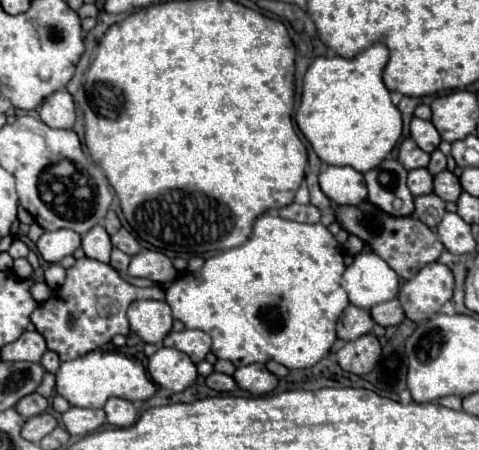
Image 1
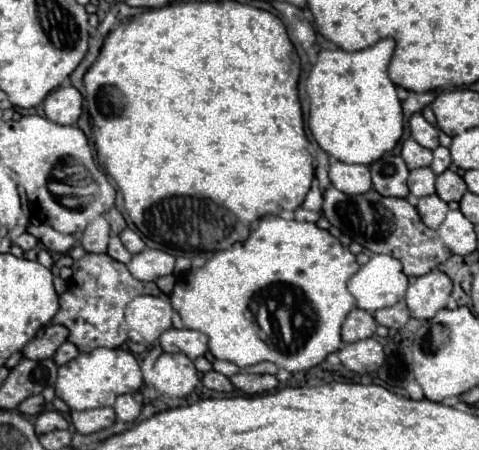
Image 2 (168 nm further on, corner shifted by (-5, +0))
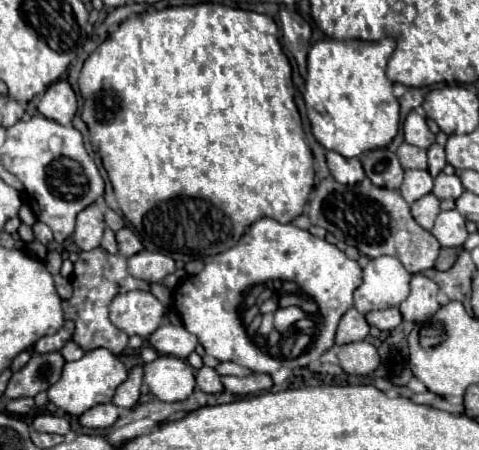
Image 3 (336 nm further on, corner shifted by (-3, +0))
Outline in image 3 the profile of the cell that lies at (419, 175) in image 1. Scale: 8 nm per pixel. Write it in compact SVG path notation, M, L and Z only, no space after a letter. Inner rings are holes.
M406 171L400 193L406 203L414 203L432 191L432 175L428 171Z

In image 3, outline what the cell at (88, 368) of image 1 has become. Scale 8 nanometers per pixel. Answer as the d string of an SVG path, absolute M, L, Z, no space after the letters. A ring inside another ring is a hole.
M92 349L82 359L64 365L60 381L48 389L48 399L68 415L82 415L86 409L98 403L110 403L116 387L126 379L126 375L128 371L122 361L108 349Z

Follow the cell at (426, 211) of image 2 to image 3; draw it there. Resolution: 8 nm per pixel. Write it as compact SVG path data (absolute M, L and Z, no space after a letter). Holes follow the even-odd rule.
M428 193L426 197L414 201L414 203L410 205L410 211L412 211L412 217L416 219L416 223L418 223L420 227L424 227L424 229L430 231L432 225L434 225L436 215L440 213L440 199L434 197L432 193Z

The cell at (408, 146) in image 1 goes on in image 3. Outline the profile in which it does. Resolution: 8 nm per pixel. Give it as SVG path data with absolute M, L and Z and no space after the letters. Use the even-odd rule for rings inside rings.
M402 143L396 151L400 163L402 163L402 169L428 169L428 163L426 163L426 151L420 149L420 147L414 147L410 143Z

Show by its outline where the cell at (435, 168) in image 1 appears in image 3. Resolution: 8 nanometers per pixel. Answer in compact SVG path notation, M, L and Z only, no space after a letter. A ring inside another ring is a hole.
M434 143L428 149L428 171L432 177L436 177L446 165L446 155L444 155L444 147L440 147L438 143Z

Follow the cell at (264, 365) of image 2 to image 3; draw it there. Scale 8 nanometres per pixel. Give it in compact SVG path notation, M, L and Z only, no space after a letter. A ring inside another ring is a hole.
M232 361L218 363L218 365L216 365L216 371L218 371L220 375L236 375L236 377L246 377L246 375L252 373L252 371L248 371L246 367L242 367L242 365L238 365L238 363L232 363Z

